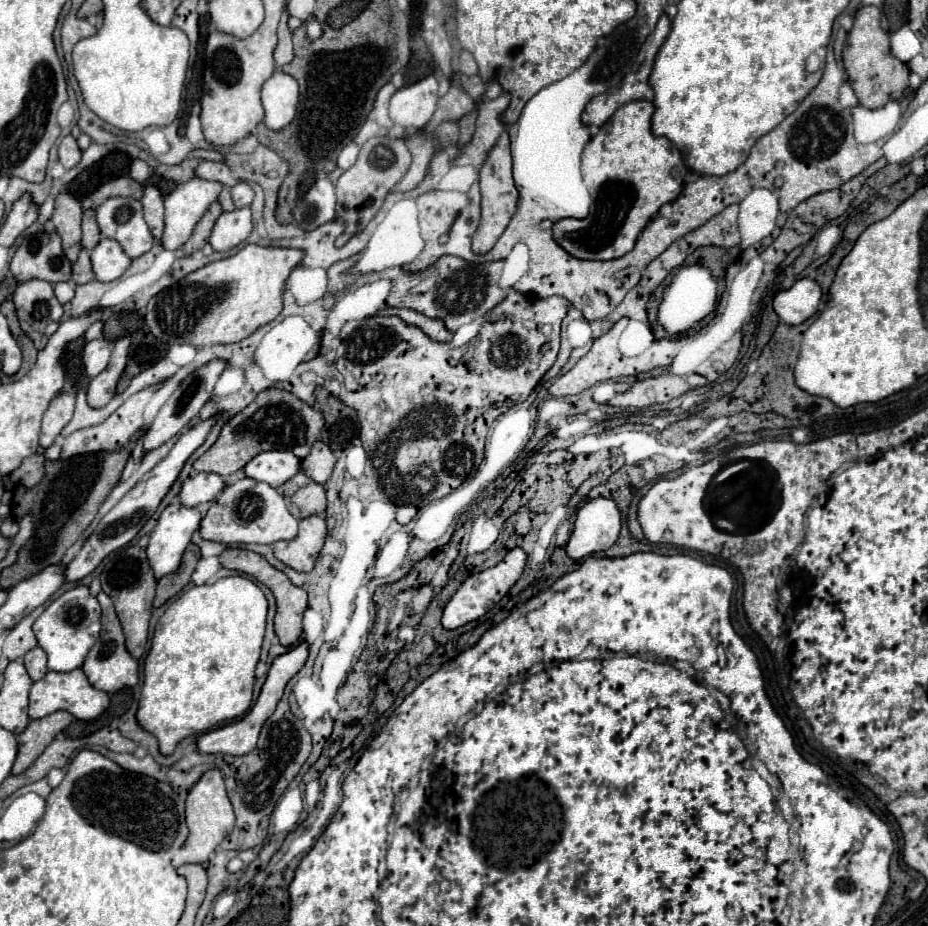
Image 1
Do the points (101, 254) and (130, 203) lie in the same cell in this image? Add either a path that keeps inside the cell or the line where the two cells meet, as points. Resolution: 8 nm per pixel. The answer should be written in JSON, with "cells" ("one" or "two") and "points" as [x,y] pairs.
{"cells":"two","points":[[102,237],[119,242],[123,252],[131,260]]}

